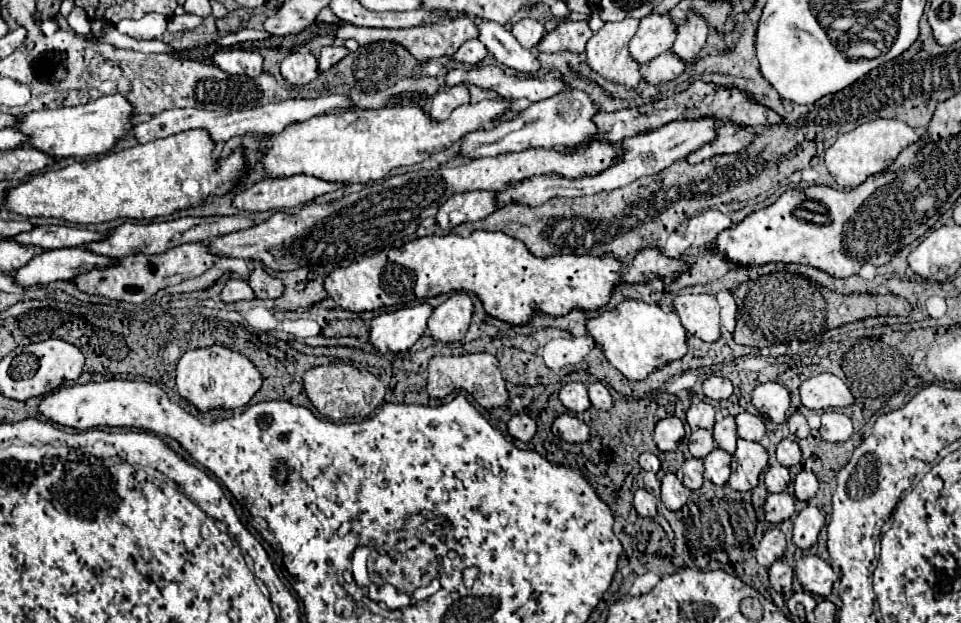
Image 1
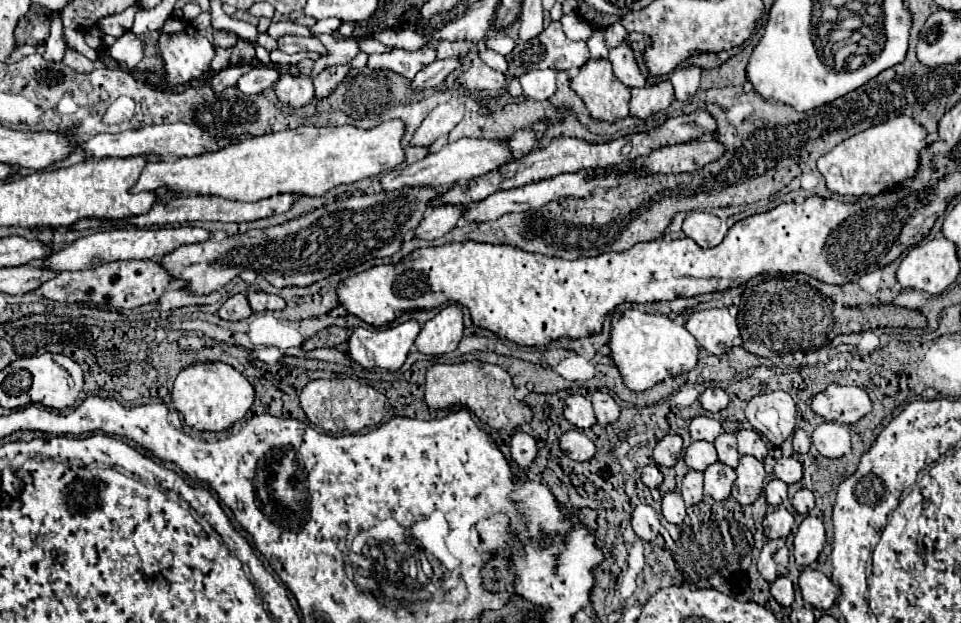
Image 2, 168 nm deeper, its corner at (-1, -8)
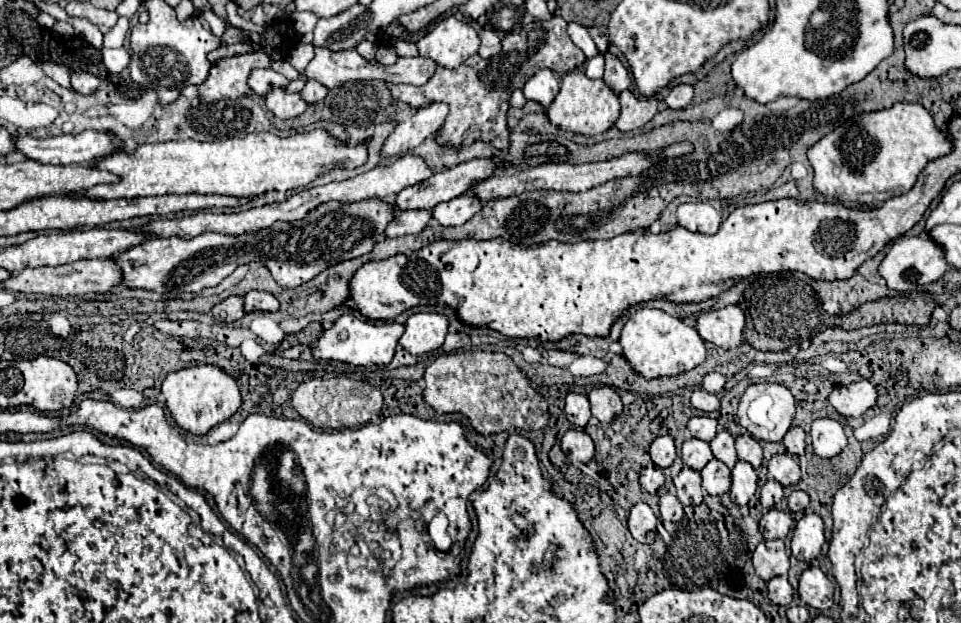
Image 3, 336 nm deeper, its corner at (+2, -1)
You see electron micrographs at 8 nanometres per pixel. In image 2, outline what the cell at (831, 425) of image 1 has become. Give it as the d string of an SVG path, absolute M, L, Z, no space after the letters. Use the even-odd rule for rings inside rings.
M823 422L811 436L815 448L825 458L841 458L851 452L849 428L839 422Z

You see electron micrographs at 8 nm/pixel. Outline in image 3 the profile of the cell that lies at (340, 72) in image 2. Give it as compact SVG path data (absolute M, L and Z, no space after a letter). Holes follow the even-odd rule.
M310 79L310 81L306 83L306 87L300 91L300 97L302 97L308 105L322 101L326 95L328 95L328 89L326 89L324 85L318 85L318 81L314 81L314 79Z

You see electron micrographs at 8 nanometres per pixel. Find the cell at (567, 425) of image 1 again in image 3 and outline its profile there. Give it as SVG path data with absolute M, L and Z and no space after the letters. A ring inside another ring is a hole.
M580 429L566 431L562 437L562 451L572 463L590 463L594 459L594 443Z

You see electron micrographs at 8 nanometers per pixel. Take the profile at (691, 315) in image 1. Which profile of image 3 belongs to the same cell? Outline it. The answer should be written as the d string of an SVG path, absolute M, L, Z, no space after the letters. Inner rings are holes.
M736 305L702 313L696 321L700 337L722 349L736 349L744 341L742 339L744 325L746 325L746 315Z

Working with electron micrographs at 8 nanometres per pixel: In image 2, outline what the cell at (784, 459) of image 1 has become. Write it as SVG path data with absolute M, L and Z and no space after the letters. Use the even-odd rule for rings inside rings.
M783 456L777 460L775 464L775 478L783 480L785 484L791 484L791 482L799 482L801 480L801 462L793 456Z

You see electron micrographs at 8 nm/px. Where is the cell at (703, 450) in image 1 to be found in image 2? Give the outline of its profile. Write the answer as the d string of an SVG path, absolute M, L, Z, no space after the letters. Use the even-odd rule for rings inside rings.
M693 442L685 452L685 462L691 470L707 470L713 462L717 462L717 450L711 442Z

